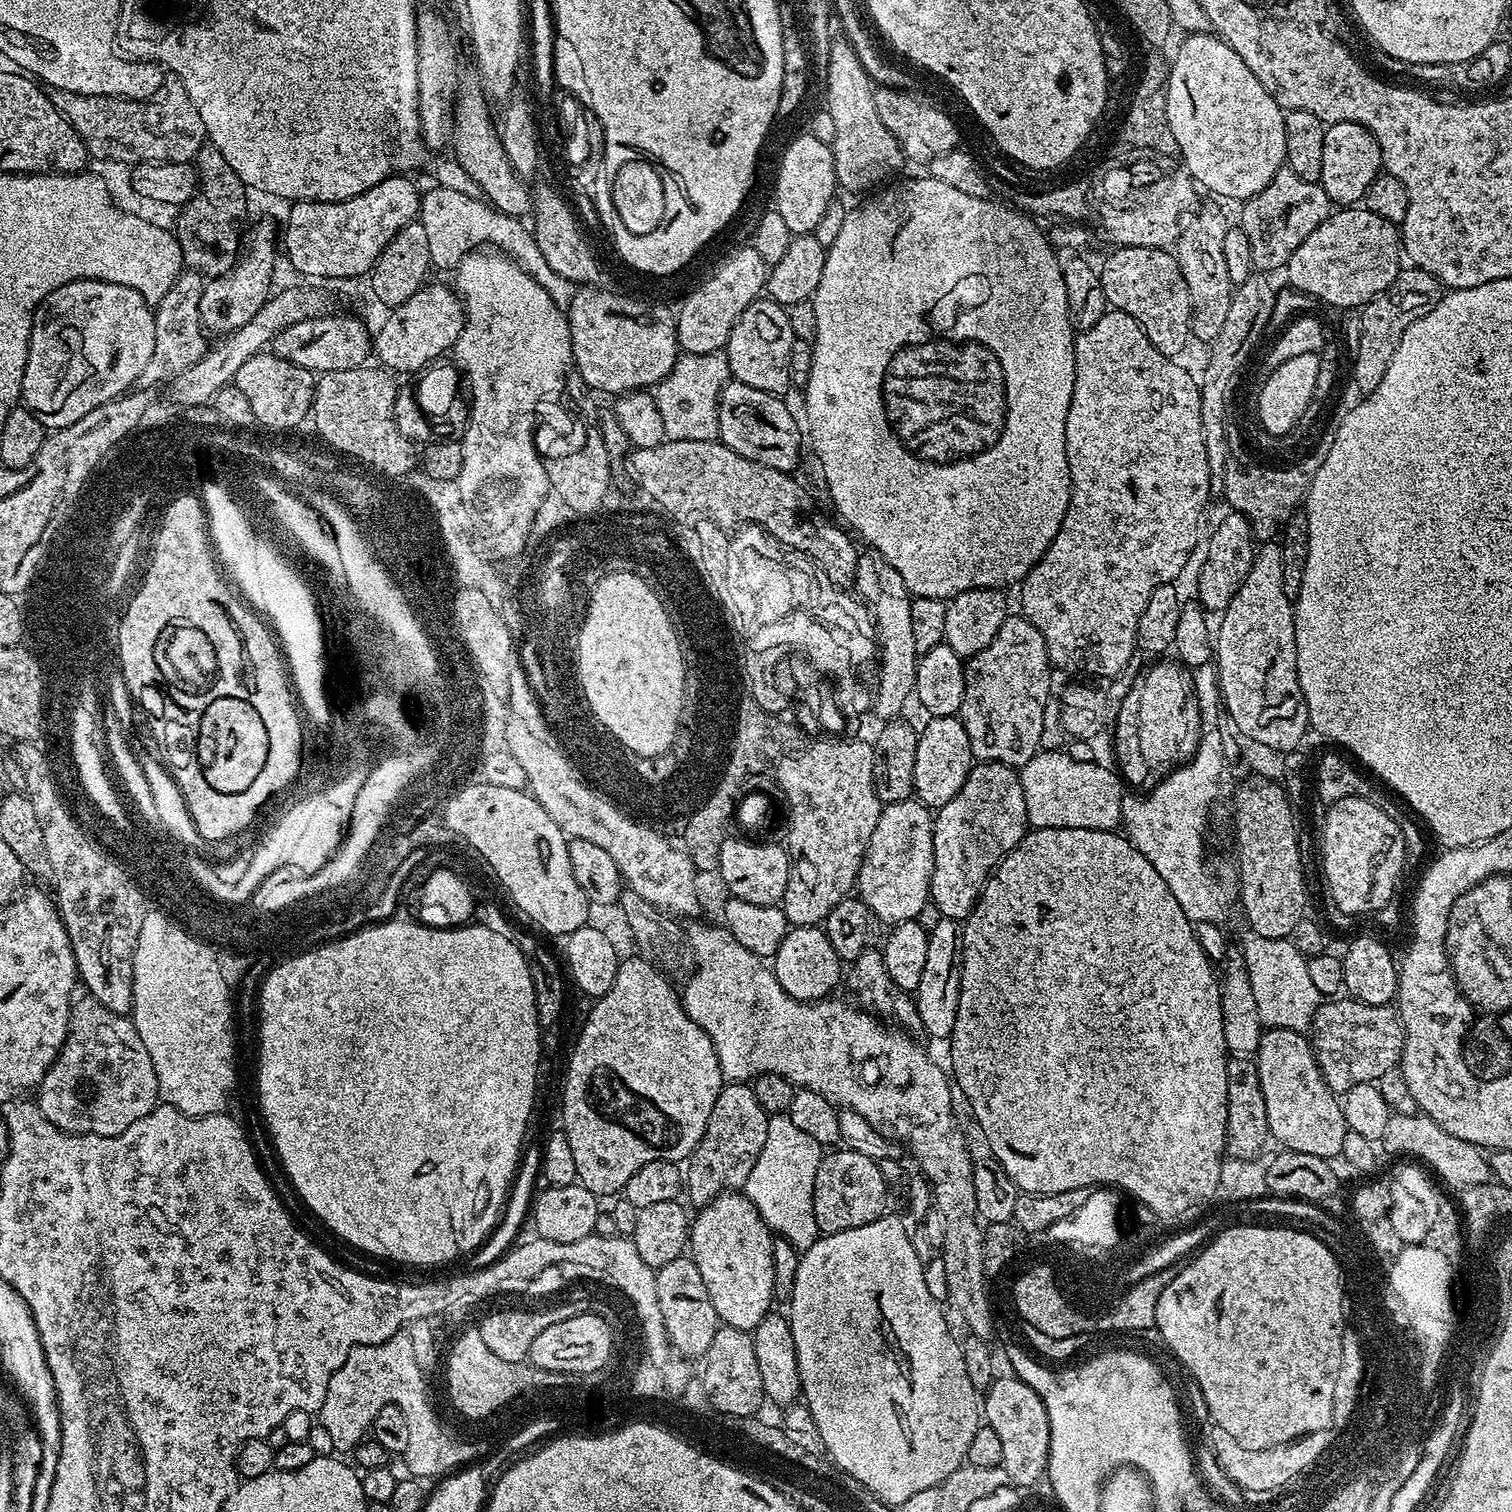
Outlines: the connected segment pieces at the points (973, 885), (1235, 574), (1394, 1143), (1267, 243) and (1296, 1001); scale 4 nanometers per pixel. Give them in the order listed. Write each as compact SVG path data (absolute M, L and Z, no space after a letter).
M973 763L970 774L946 806L935 813L934 870L930 899L946 920L965 921L976 909L988 877L1029 831L1019 771L1007 764Z
M1228 510L1225 513L1208 540L1204 565L1201 566L1200 577L1196 580L1199 603L1212 614L1223 613L1224 608L1230 606L1230 598L1234 598L1234 594L1238 594L1238 586L1246 582L1246 574L1250 574L1250 566L1256 557L1257 545L1254 543L1248 519L1240 512Z
M1393 1114L1390 1122L1386 1122L1382 1148L1387 1155L1389 1152L1392 1156L1400 1156L1396 1158L1411 1158L1427 1166L1437 1181L1445 1180L1455 1190L1482 1186L1490 1180L1490 1160L1479 1146L1462 1142L1462 1138L1454 1138L1454 1134L1446 1134L1438 1122L1423 1114Z
M1286 166L1280 168L1278 174L1274 174L1274 178L1261 192L1243 201L1241 208L1244 209L1240 212L1238 227L1246 234L1246 238L1250 238L1254 269L1264 274L1272 274L1275 268L1283 269L1288 263L1290 254L1294 254L1294 250L1298 250L1298 246L1302 246L1302 242L1306 242L1306 238L1310 238L1310 234L1314 234L1314 230L1318 230L1318 226L1322 226L1322 222L1326 222L1326 218L1334 211L1332 200L1321 184L1306 182L1306 178L1298 178L1298 174L1294 174L1294 170Z
M1251 931L1245 936L1242 959L1263 1027L1307 1033L1322 1003L1320 991L1310 979L1308 960L1296 949L1291 939L1262 938Z

